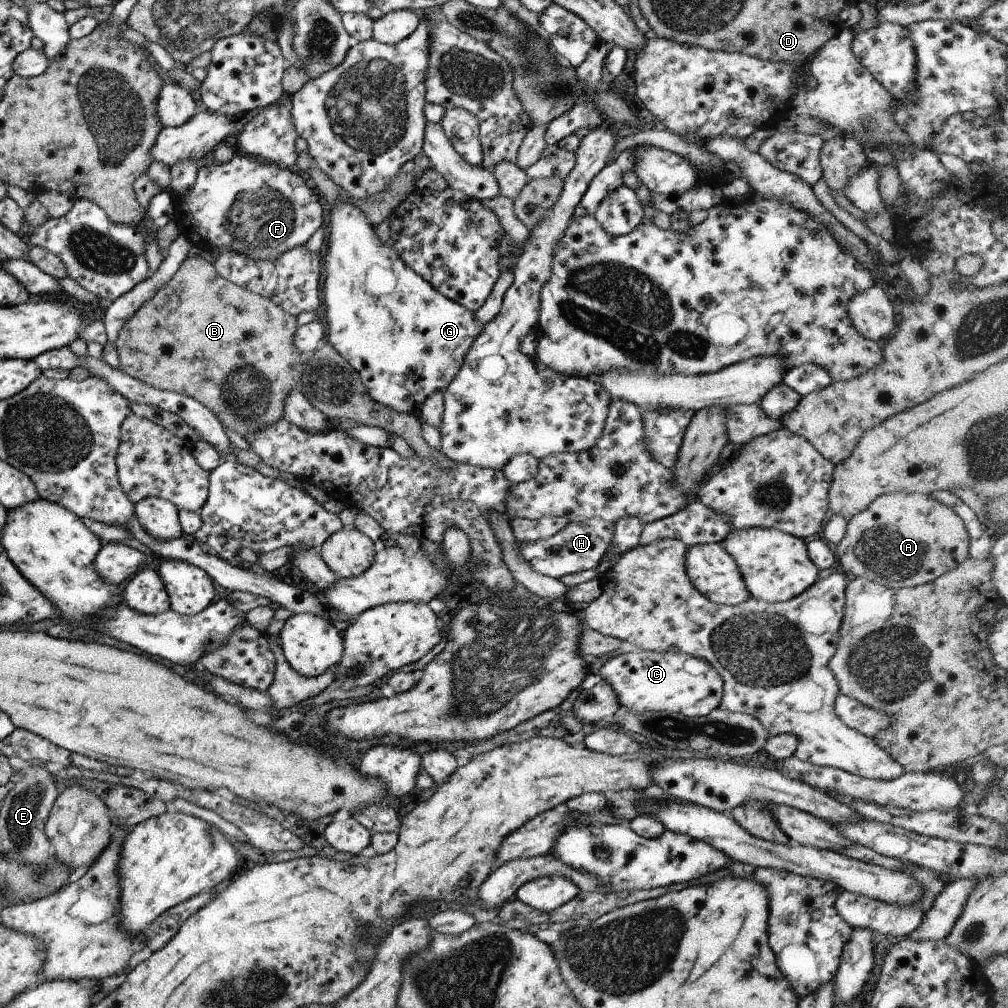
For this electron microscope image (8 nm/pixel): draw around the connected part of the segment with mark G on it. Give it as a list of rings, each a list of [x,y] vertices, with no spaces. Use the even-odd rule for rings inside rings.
[[[339,200],[338,203],[331,208],[331,224],[330,227],[330,243],[325,256],[326,262],[324,268],[326,270],[326,283],[324,286],[324,304],[326,304],[326,317],[324,324],[327,328],[327,342],[332,345],[350,366],[354,368],[360,375],[362,384],[370,395],[378,404],[385,407],[393,408],[399,413],[412,413],[420,415],[420,410],[424,401],[431,395],[436,394],[445,388],[454,380],[454,377],[462,368],[466,358],[466,353],[470,350],[472,343],[476,337],[482,332],[483,326],[476,320],[474,313],[465,306],[446,298],[440,294],[429,282],[417,275],[397,253],[393,244],[388,242],[382,244],[376,237],[375,230],[371,223],[367,220],[367,216],[355,207],[349,200]]]

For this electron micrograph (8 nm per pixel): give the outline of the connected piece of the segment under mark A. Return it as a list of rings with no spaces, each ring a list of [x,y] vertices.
[[[888,493],[855,514],[836,548],[837,567],[888,588],[915,587],[936,580],[969,556],[964,521],[949,507],[918,493]]]

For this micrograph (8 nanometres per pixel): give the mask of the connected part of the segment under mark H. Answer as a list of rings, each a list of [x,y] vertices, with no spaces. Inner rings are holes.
[[[592,517],[580,522],[570,522],[564,530],[557,532],[554,536],[521,544],[519,549],[532,569],[553,579],[559,579],[572,573],[596,569],[611,546],[614,531],[615,524],[610,524],[610,522],[598,517]]]

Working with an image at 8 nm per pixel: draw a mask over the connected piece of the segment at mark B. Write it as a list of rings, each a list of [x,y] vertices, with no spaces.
[[[200,255],[190,256],[182,263],[178,272],[170,279],[165,287],[162,287],[158,292],[149,300],[146,301],[124,324],[119,331],[118,338],[115,340],[115,347],[120,361],[119,366],[128,376],[142,381],[148,386],[154,387],[161,391],[178,391],[179,393],[187,394],[193,399],[196,399],[200,404],[209,408],[214,414],[217,415],[219,421],[224,427],[231,428],[242,436],[242,441],[249,437],[252,433],[257,433],[262,425],[269,425],[275,423],[285,416],[283,406],[285,405],[285,398],[287,394],[296,386],[300,386],[296,374],[292,372],[292,368],[299,370],[301,373],[302,368],[305,366],[306,357],[299,352],[294,346],[293,336],[298,328],[297,317],[289,315],[282,307],[274,304],[269,298],[262,295],[253,293],[246,290],[241,286],[236,286],[233,282],[222,278],[214,268],[214,265],[200,257]]]

